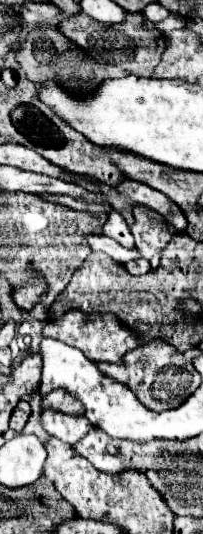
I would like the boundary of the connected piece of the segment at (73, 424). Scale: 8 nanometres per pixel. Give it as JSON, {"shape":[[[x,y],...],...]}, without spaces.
{"shape":[[[52,409],[42,413],[40,425],[50,437],[58,437],[70,445],[80,441],[92,429],[92,423],[86,417],[72,417]]]}

